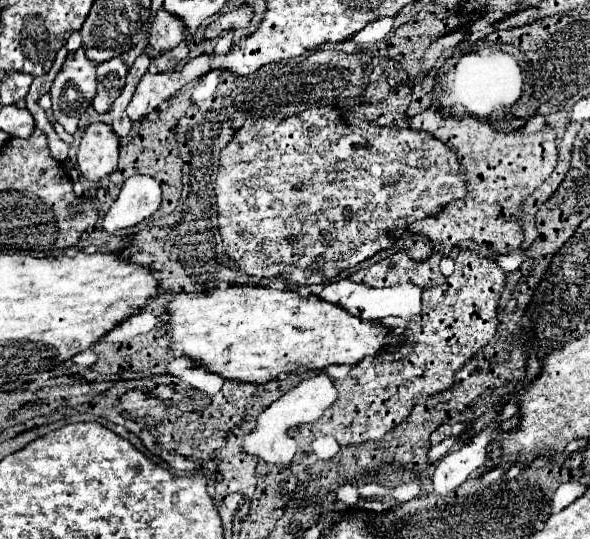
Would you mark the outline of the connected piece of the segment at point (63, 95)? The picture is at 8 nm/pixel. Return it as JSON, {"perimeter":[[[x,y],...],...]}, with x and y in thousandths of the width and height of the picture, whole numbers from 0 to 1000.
{"perimeter":[[[139,85],[112,104],[108,122],[85,163],[92,219],[119,249],[125,249],[132,234],[129,200],[139,189],[153,193],[163,178],[163,122],[163,115],[146,108],[146,89]]]}

